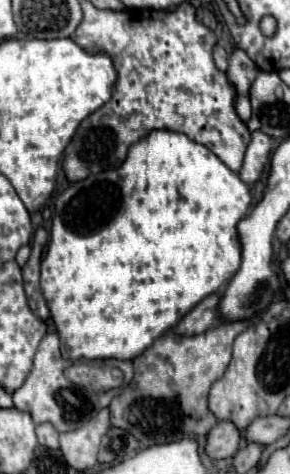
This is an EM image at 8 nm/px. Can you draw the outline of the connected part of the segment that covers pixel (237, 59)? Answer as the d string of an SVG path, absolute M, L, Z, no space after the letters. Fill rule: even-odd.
M235 47L229 55L229 67L225 73L227 73L231 85L235 85L235 89L239 89L239 95L247 95L259 69L255 67L255 63L247 57L247 53L243 49Z

